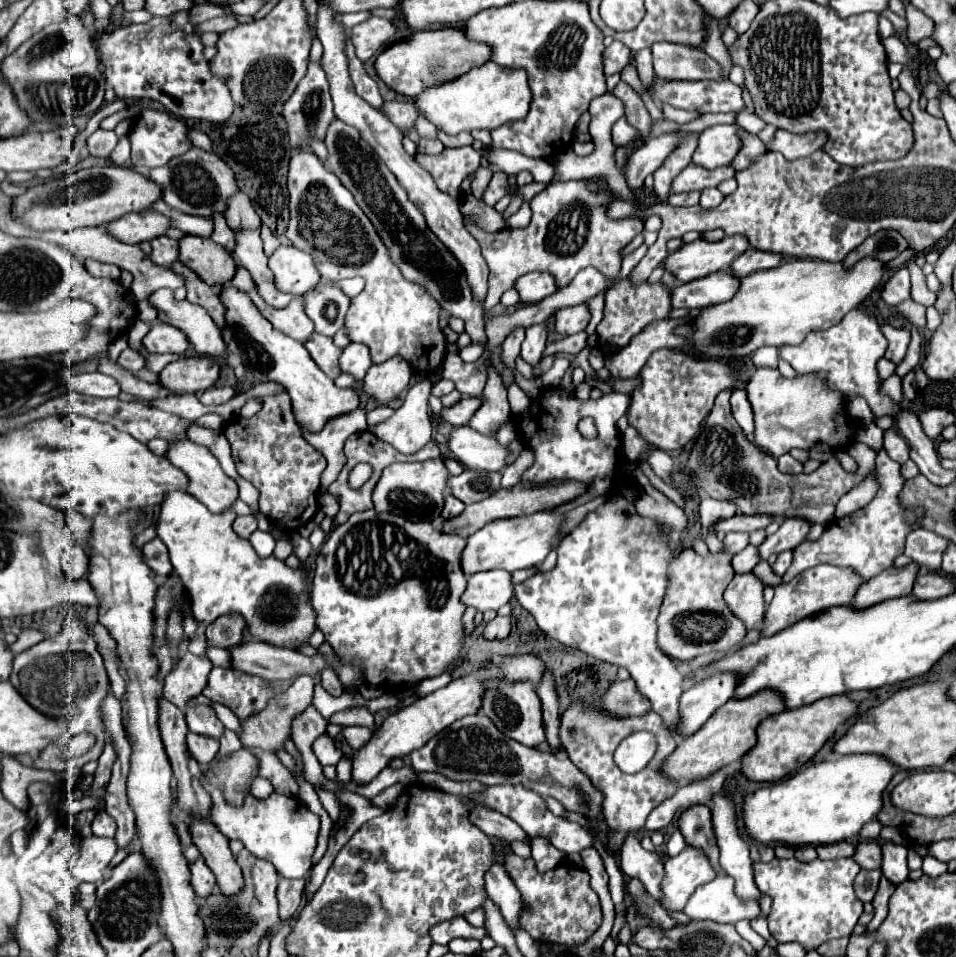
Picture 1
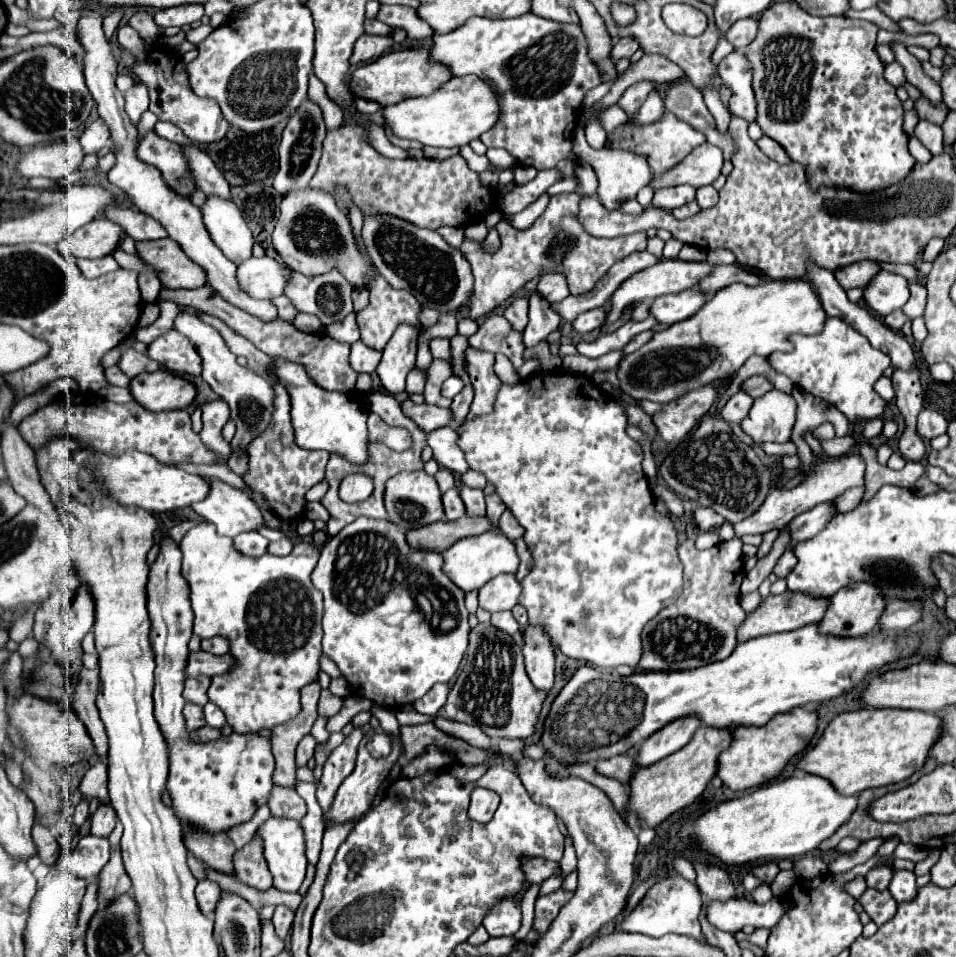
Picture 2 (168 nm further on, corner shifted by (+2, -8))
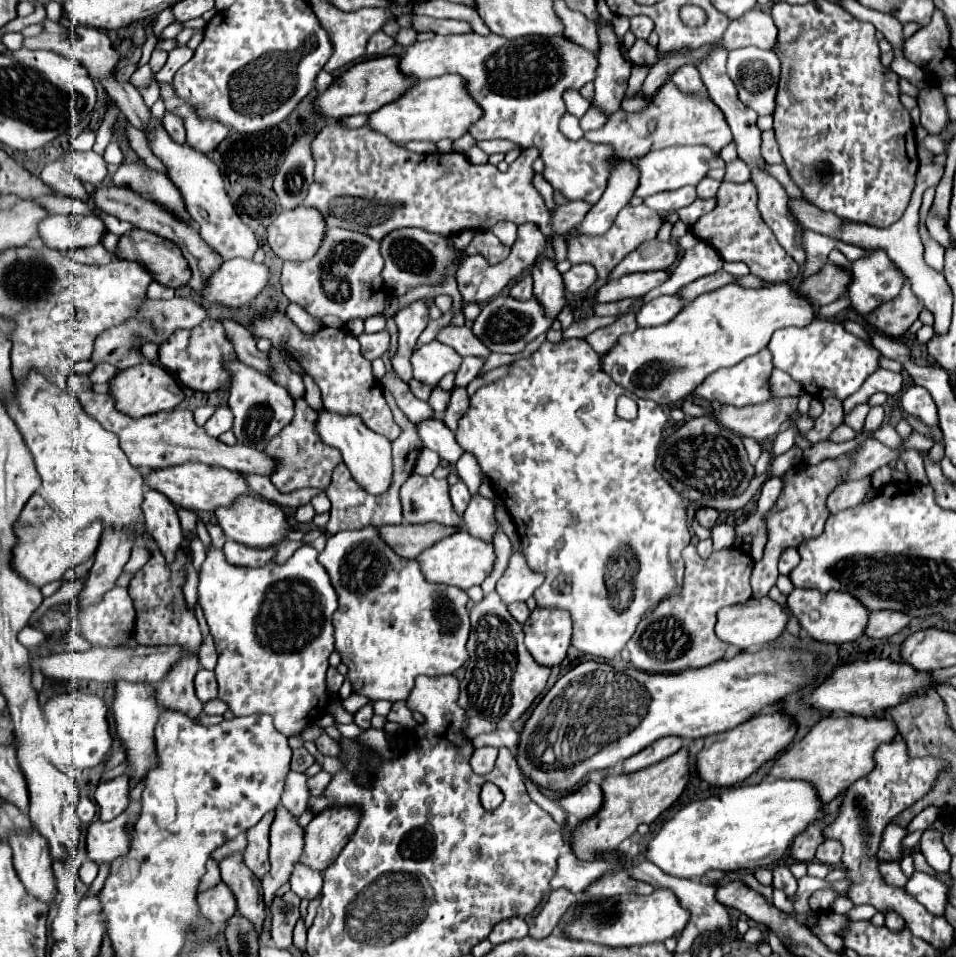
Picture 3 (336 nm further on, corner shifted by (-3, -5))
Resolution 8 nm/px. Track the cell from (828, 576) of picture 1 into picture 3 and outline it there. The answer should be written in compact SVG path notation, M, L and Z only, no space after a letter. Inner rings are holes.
M769 597L763 599L749 599L743 605L731 605L725 607L717 613L717 623L715 623L715 633L721 641L729 643L731 647L737 649L749 649L749 651L757 651L769 643L773 643L787 625L787 613L783 611L783 607L775 601L771 601Z

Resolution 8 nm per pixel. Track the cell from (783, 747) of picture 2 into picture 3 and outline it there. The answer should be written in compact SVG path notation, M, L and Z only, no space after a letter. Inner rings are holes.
M781 713L757 715L753 721L745 721L745 725L737 725L725 733L717 733L713 737L705 737L703 749L697 753L697 775L701 781L707 781L715 787L731 787L751 773L755 773L765 761L773 759L781 749L785 749L797 733L797 725L789 721L789 717Z

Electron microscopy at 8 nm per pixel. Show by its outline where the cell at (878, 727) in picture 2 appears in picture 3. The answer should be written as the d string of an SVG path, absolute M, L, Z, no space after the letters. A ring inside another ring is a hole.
M855 715L821 719L799 743L787 747L769 771L773 779L809 781L821 795L821 803L829 803L841 795L853 781L865 777L873 769L873 753L881 743L889 743L897 733L893 719L867 719Z

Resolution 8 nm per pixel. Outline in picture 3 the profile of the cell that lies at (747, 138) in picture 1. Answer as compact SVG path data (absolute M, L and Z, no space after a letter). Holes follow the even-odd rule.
M683 65L679 67L673 75L671 75L671 81L685 93L707 93L701 77L699 77L699 71L695 65Z

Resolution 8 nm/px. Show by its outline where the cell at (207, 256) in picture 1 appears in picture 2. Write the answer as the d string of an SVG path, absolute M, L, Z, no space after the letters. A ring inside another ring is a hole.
M174 240L136 242L136 254L158 272L164 288L200 288L206 284L204 268L188 260Z

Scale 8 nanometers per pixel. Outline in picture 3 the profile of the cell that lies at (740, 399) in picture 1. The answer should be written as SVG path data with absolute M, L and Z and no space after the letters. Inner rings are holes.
M763 349L761 353L755 353L755 355L747 357L747 359L743 359L735 367L711 373L709 377L705 377L705 381L701 385L697 385L697 391L693 391L691 397L693 399L705 399L709 403L711 401L731 403L731 405L737 405L737 407L765 403L765 401L771 399L771 393L769 393L771 369L773 369L773 365L771 365L771 353L767 349Z

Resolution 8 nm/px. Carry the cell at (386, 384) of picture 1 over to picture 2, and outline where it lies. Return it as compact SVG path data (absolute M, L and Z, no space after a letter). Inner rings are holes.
M398 326L390 342L382 352L382 360L376 368L376 374L388 394L404 392L404 382L408 372L414 368L416 362L416 340L418 330L412 326Z

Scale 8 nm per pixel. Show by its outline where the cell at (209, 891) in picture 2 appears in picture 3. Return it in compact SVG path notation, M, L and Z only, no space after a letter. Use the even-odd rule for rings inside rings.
M223 883L199 893L197 903L201 907L201 913L205 913L205 917L211 919L213 923L225 923L237 911L235 897L233 897L231 889Z

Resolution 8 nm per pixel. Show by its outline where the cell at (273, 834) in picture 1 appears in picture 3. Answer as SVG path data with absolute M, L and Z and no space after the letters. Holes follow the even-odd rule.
M295 865L295 871L291 873L291 891L297 893L301 899L307 899L307 901L313 901L319 897L321 893L321 873L305 867L305 865Z

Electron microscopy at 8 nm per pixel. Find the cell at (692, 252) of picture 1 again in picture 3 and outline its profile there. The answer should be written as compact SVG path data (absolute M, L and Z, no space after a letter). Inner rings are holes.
M649 271L649 273L631 273L619 279L611 279L601 285L595 293L595 303L611 303L619 299L637 299L649 293L653 287L659 287L663 281L669 279L665 271Z

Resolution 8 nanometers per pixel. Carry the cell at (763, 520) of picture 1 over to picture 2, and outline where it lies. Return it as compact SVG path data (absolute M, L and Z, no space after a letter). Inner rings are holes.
M850 454L850 456L842 456L842 458L830 458L830 460L818 460L812 468L810 468L810 474L808 478L792 488L792 490L772 490L766 498L766 502L760 506L760 510L752 516L748 516L746 520L738 522L734 526L734 534L738 538L746 536L746 534L766 534L770 530L782 530L794 516L814 508L816 504L822 504L822 502L828 502L836 496L840 496L844 490L852 488L852 486L862 486L864 484L864 460L862 456L858 454Z

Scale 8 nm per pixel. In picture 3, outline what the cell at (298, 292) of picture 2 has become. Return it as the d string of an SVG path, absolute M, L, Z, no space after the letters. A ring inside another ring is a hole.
M327 229L321 249L309 261L285 261L281 271L283 293L291 303L301 305L313 317L335 315L341 321L367 319L379 315L391 297L381 277L383 257L379 241L365 233L347 229Z

